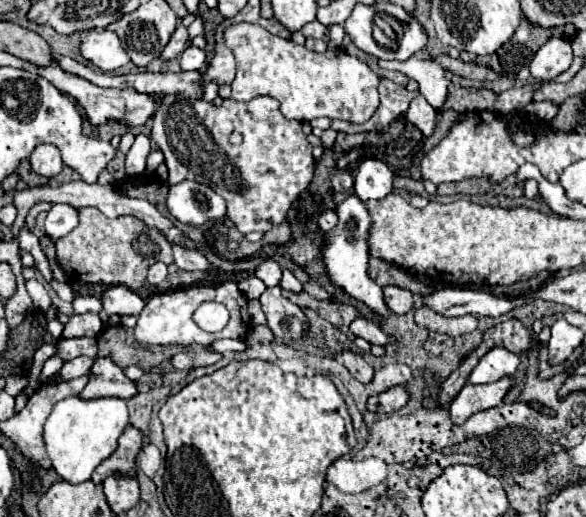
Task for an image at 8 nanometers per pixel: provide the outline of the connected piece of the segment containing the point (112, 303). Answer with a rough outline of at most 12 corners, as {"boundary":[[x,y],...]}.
{"boundary":[[126,286],[102,294],[104,314],[140,314],[144,300]]}

